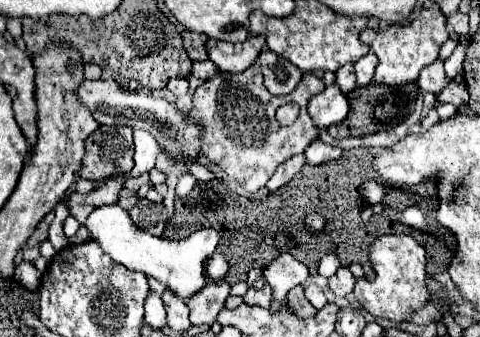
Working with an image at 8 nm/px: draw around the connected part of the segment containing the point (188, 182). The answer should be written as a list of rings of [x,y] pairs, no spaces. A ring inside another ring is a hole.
[[[189,173],[184,174],[176,186],[175,193],[178,197],[184,198],[190,194],[196,184],[196,179]]]

